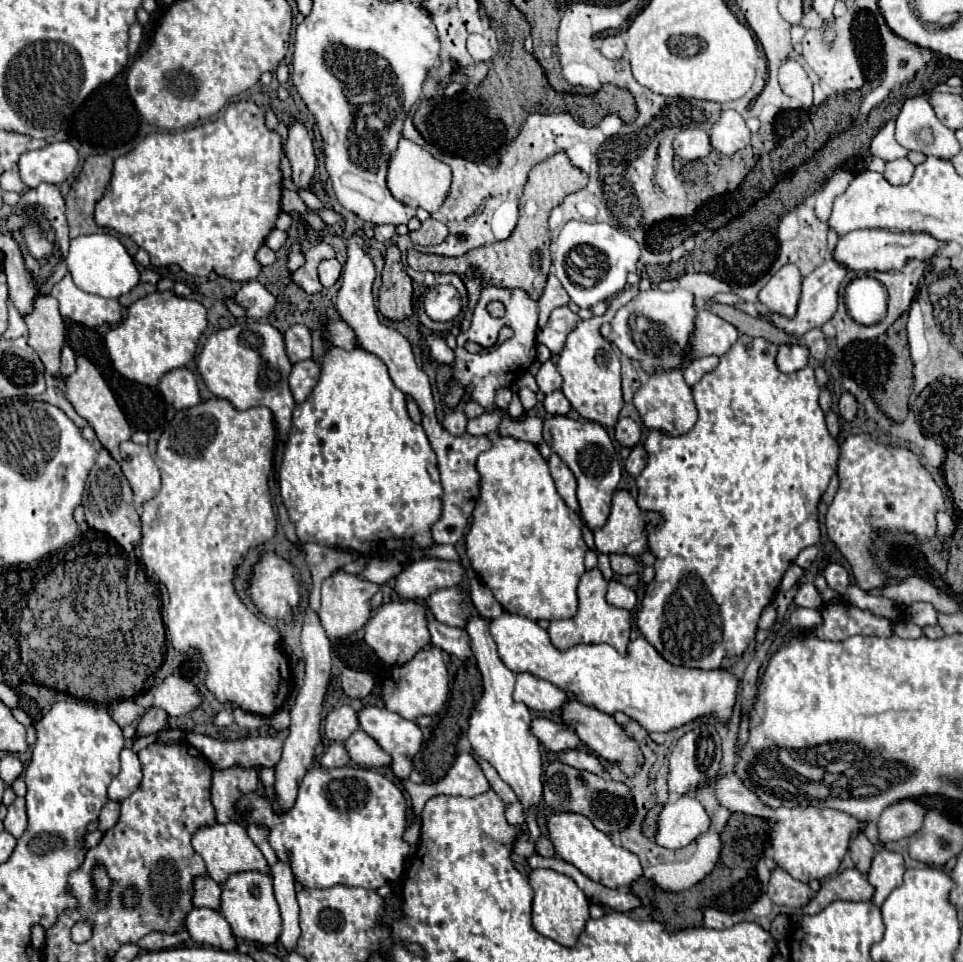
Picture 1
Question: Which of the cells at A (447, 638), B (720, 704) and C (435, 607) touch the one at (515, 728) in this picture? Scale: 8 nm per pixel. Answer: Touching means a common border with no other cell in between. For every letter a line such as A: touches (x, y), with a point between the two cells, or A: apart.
A: touches (468, 641)
B: touches (497, 650)
C: touches (467, 618)

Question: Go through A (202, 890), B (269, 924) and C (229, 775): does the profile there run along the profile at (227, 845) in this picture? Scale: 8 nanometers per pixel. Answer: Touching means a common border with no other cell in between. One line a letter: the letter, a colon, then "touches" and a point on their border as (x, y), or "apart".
A: touches (212, 879)
B: touches (242, 871)
C: touches (224, 822)

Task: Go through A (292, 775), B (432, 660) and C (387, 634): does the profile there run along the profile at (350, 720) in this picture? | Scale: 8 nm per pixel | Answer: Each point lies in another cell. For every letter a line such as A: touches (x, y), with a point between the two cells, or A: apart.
A: touches (322, 726)
B: apart
C: apart

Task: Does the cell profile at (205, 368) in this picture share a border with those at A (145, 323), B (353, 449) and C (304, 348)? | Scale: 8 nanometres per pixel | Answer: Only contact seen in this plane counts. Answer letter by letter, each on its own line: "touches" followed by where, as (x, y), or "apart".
A: touches (199, 345)
B: touches (291, 423)
C: touches (285, 349)

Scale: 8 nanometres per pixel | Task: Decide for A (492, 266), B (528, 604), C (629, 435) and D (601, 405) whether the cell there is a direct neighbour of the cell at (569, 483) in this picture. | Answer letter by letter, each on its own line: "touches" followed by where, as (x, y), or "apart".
A: apart
B: touches (558, 491)
C: apart
D: apart

